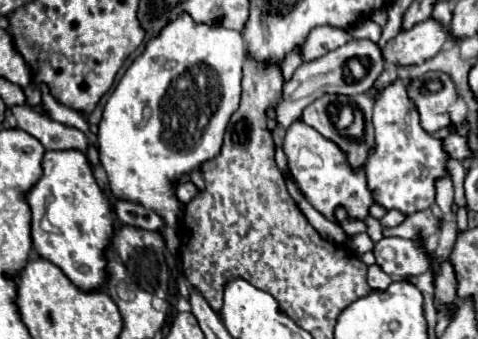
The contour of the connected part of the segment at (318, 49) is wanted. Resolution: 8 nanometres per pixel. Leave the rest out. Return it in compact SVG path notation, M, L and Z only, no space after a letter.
M329 25L315 27L315 29L309 33L309 37L307 37L307 41L303 43L303 47L301 47L303 61L315 61L315 59L323 57L325 53L333 51L335 47L345 45L349 39L351 39L351 35L349 35L345 29L329 27Z

